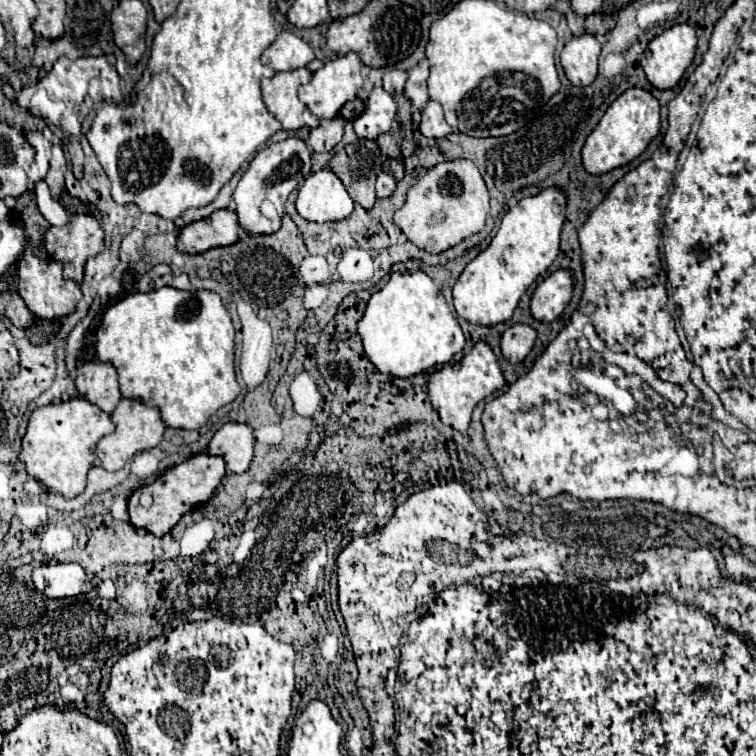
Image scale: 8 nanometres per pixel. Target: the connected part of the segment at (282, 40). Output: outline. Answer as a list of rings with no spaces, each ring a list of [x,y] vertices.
[[[280,31],[276,41],[262,53],[262,63],[274,71],[294,71],[314,59],[312,47],[292,31]]]

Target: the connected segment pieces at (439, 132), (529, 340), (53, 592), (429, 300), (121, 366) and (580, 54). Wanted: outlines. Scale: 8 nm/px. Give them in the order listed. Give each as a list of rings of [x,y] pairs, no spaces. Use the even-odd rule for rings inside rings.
[[[430,101],[430,103],[426,105],[426,109],[422,111],[420,133],[422,133],[424,137],[430,137],[430,139],[442,139],[442,137],[446,137],[448,133],[452,133],[452,127],[446,123],[440,103]]]
[[[516,323],[504,331],[500,349],[506,361],[522,363],[526,355],[532,351],[534,343],[536,343],[536,329],[524,323]]]
[[[78,563],[40,565],[32,571],[32,581],[36,589],[50,599],[62,599],[92,591],[92,583]]]
[[[424,271],[392,273],[386,287],[370,297],[358,333],[374,367],[394,377],[412,377],[434,365],[444,365],[466,345],[462,327],[442,291]]]
[[[162,287],[150,293],[134,293],[112,305],[96,331],[96,357],[118,371],[120,393],[158,407],[166,427],[200,429],[226,403],[232,403],[240,385],[234,373],[234,327],[228,309],[212,291],[178,291]]]
[[[584,33],[582,37],[574,37],[570,43],[566,43],[560,53],[560,63],[574,87],[588,87],[598,75],[598,57],[600,43],[594,35]]]

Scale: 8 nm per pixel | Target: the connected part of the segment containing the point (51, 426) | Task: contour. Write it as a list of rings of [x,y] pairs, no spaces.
[[[82,397],[52,403],[30,415],[28,431],[22,439],[22,451],[18,457],[26,465],[28,475],[40,481],[48,491],[54,491],[64,499],[74,499],[86,489],[86,473],[94,463],[94,445],[112,431],[114,425],[110,415]]]

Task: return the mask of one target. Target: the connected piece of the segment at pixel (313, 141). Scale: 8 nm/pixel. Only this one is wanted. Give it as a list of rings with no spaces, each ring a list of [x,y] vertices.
[[[342,115],[330,119],[330,121],[320,121],[320,125],[316,129],[310,129],[310,137],[308,137],[308,145],[314,151],[332,151],[344,135],[344,123],[346,119]]]

